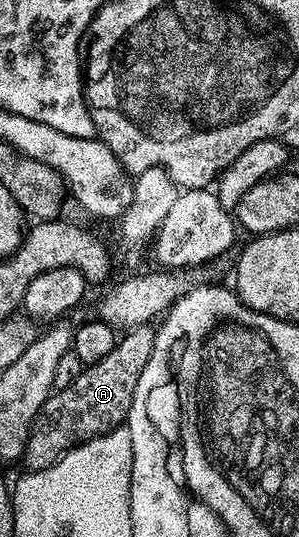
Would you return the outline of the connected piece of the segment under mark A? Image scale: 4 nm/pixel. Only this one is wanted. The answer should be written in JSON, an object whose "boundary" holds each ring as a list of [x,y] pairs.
{"boundary":[[[155,325],[128,330],[117,341],[116,347],[98,360],[98,364],[81,369],[70,388],[49,394],[32,422],[24,445],[23,465],[28,465],[25,467],[29,471],[50,468],[67,450],[109,434],[121,425],[128,417],[134,388],[138,388],[138,376],[142,376],[142,368],[146,368],[146,360],[150,360],[155,339]]]}

